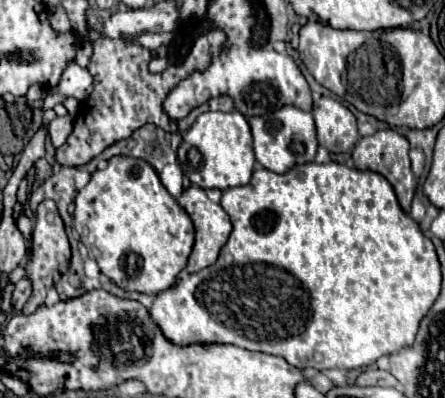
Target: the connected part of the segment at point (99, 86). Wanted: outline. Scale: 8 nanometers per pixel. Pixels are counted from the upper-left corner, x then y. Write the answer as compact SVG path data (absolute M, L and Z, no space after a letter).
M210 30L206 34L202 34L190 54L190 62L184 66L168 66L164 72L160 74L150 74L148 72L148 62L152 60L150 50L134 46L120 40L112 40L112 38L104 38L104 40L96 40L94 46L94 54L92 54L92 62L88 66L88 72L92 74L92 78L96 78L94 84L94 92L86 98L86 102L82 102L80 112L74 118L74 132L68 136L66 144L60 146L56 150L56 162L60 166L84 166L88 164L92 158L96 158L100 152L104 152L108 146L128 138L134 130L138 130L144 124L156 124L158 128L162 128L164 132L184 132L192 126L192 122L208 112L208 110L220 110L220 112L230 112L234 110L232 100L228 96L220 96L220 98L212 98L208 104L202 104L198 110L192 110L182 124L180 122L172 122L166 118L164 110L162 110L162 100L164 96L170 92L170 88L178 82L178 78L186 78L190 72L194 70L202 70L208 66L208 60L218 54L224 46L226 36L218 30Z

